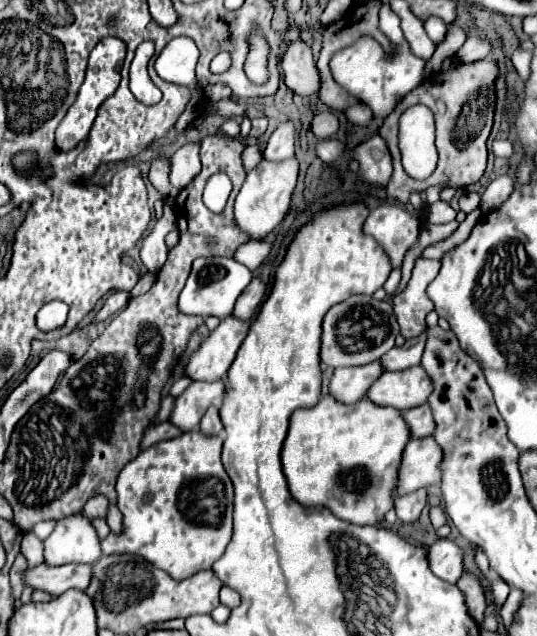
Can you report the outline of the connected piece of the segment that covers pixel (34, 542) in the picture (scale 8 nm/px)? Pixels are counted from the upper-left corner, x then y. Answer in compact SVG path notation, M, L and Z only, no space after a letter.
M25 535L23 543L21 543L21 553L27 557L29 567L43 563L43 541L39 541L33 535Z

